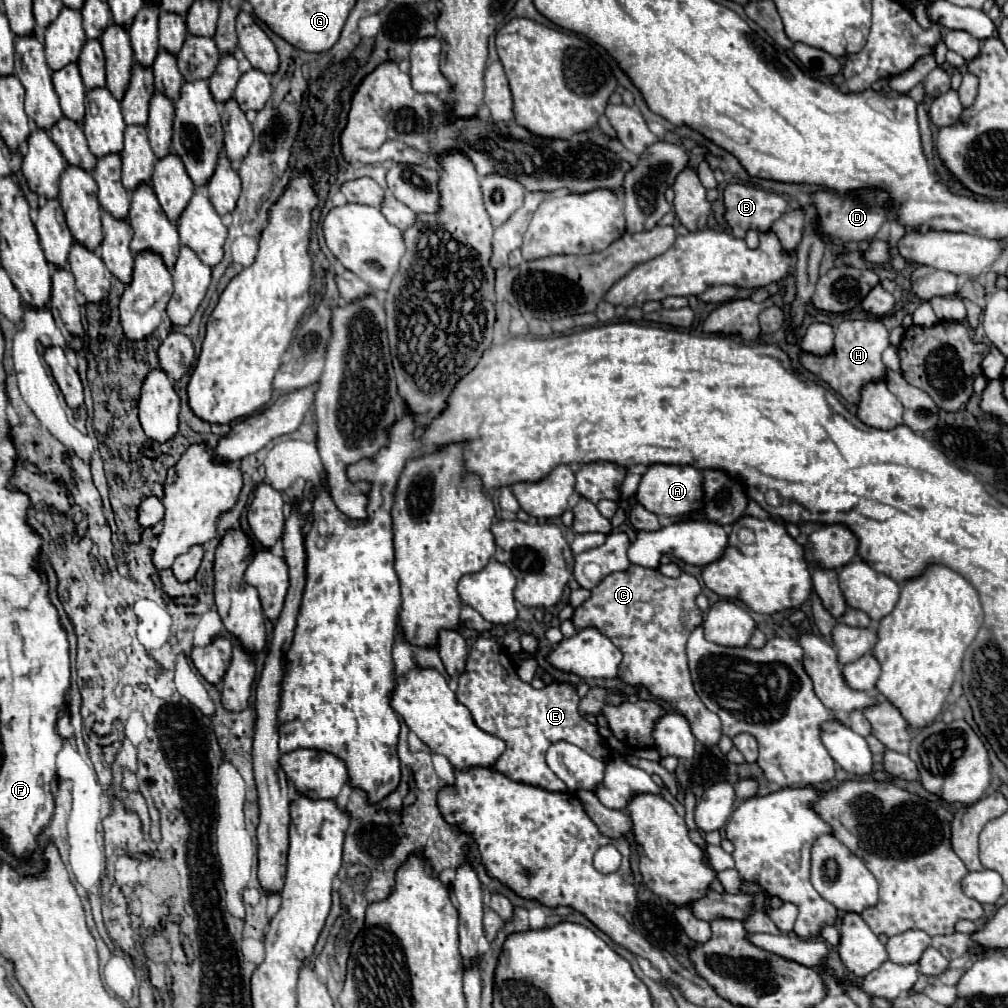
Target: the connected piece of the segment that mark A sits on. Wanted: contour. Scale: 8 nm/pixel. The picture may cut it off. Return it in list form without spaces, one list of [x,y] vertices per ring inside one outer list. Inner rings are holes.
[[[650,465],[642,475],[636,499],[648,511],[666,517],[682,517],[702,511],[704,489],[702,489],[702,471],[692,465]]]

